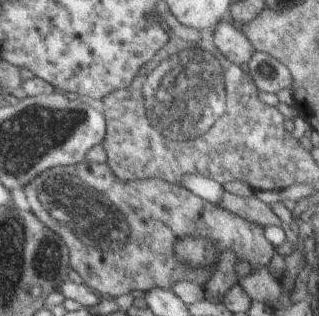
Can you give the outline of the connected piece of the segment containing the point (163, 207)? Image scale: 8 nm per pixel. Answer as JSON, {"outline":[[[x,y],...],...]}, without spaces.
{"outline":[[[79,163],[49,168],[23,187],[30,210],[49,229],[65,235],[71,262],[70,266],[80,274],[83,281],[108,299],[116,298],[131,290],[148,290],[153,286],[172,289],[177,282],[199,285],[205,297],[205,284],[213,274],[213,266],[189,268],[183,266],[174,255],[174,241],[183,236],[207,238],[216,247],[218,255],[226,249],[234,249],[239,260],[251,259],[252,265],[267,265],[273,254],[273,246],[265,238],[264,227],[236,213],[217,207],[179,184],[170,184],[162,178],[133,179],[122,181],[107,165]]]}

